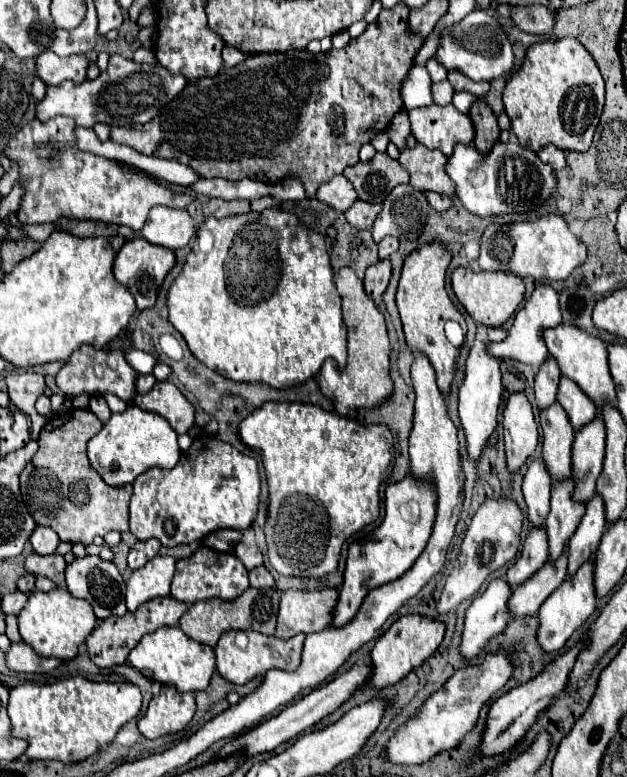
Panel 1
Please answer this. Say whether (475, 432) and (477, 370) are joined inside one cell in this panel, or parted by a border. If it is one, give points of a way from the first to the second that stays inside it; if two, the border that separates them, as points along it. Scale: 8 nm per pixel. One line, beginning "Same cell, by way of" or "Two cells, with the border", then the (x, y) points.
Same cell, by way of (471, 401)

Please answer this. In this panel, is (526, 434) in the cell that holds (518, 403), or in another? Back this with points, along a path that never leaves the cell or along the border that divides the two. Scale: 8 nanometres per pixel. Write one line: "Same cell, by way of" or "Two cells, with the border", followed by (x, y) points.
Same cell, by way of (521, 420)

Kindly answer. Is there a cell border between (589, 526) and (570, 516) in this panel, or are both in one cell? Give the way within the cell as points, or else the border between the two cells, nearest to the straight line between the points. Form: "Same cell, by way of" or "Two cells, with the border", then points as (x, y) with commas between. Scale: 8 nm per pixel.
Two cells, with the border (567, 553), (568, 544), (576, 533), (582, 516), (585, 514), (585, 505)

